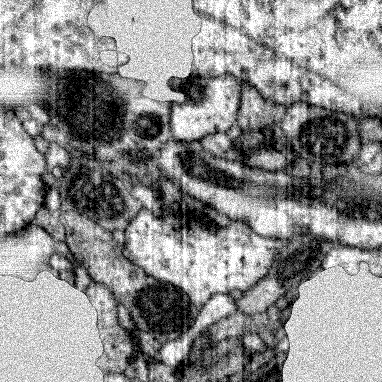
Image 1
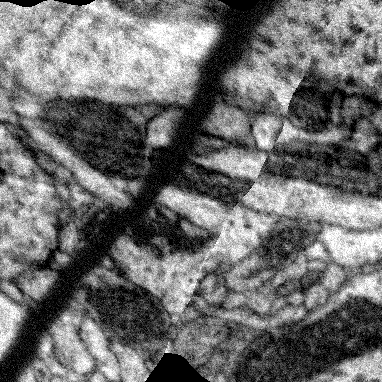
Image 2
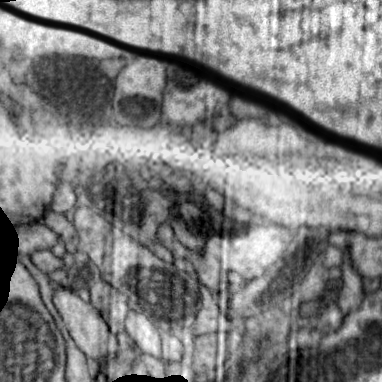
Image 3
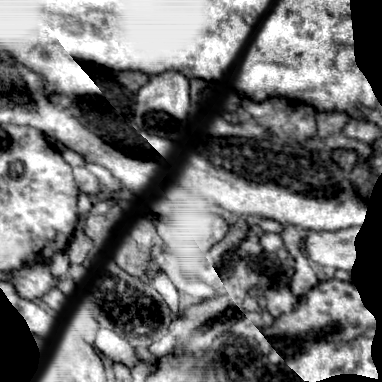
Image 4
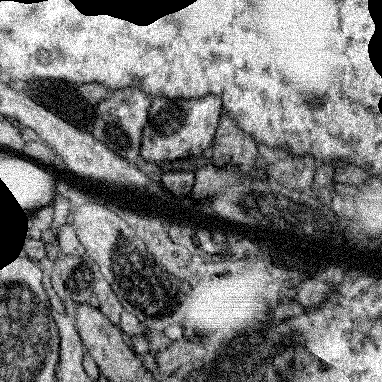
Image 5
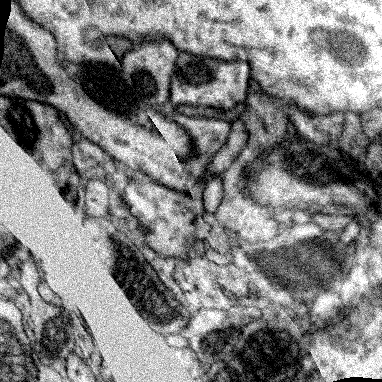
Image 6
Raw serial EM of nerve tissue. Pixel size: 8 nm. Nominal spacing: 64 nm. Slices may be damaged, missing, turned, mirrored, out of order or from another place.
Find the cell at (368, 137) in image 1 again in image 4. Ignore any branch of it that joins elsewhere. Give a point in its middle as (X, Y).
(330, 123)

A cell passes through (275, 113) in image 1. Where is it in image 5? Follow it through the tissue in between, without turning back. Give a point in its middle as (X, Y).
(232, 148)

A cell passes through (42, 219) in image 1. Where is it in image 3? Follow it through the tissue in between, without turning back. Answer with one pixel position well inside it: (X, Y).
(58, 224)

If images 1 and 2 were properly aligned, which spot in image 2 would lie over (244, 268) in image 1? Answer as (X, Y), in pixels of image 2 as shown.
(239, 241)

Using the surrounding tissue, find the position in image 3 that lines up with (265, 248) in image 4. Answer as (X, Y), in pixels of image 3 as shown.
(320, 265)

